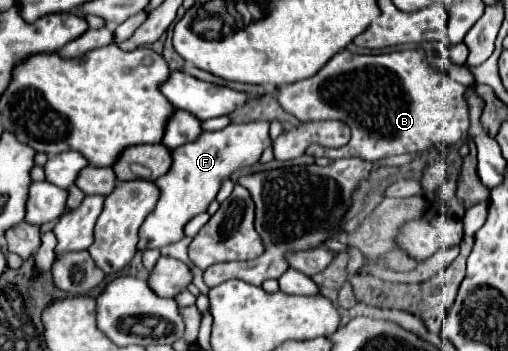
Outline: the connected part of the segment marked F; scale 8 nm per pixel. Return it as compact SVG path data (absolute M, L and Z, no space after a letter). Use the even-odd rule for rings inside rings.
M255 121L255 123L241 123L241 125L227 125L221 131L201 133L197 141L185 143L171 151L173 163L167 175L155 179L153 183L159 189L159 199L155 209L147 215L139 229L139 243L137 247L165 247L183 239L183 227L199 213L207 211L209 203L215 199L223 179L231 177L235 169L249 167L259 161L265 147L271 145L269 139L269 123Z

